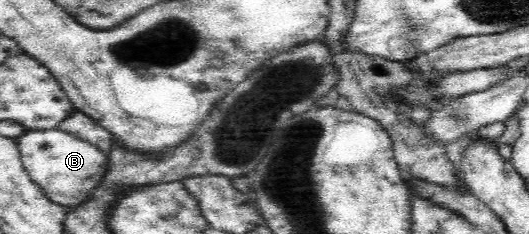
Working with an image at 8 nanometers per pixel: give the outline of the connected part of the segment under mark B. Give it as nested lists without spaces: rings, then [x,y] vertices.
[[[56,128],[29,130],[29,134],[25,132],[25,136],[16,142],[30,180],[53,204],[67,209],[68,212],[93,199],[95,190],[101,186],[111,166],[110,152],[97,146],[97,143],[77,138]]]

